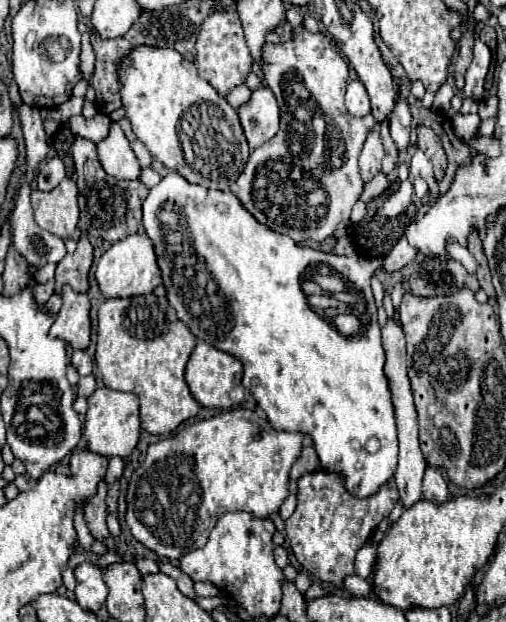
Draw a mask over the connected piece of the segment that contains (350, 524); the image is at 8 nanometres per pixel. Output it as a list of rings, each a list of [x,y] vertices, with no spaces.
[[[316,471],[298,479],[298,505],[290,519],[286,519],[286,535],[296,561],[314,579],[324,585],[344,589],[344,579],[354,575],[356,551],[364,547],[374,533],[376,525],[390,515],[398,503],[398,489],[394,479],[380,487],[380,491],[368,499],[354,499],[342,485],[336,473]]]

